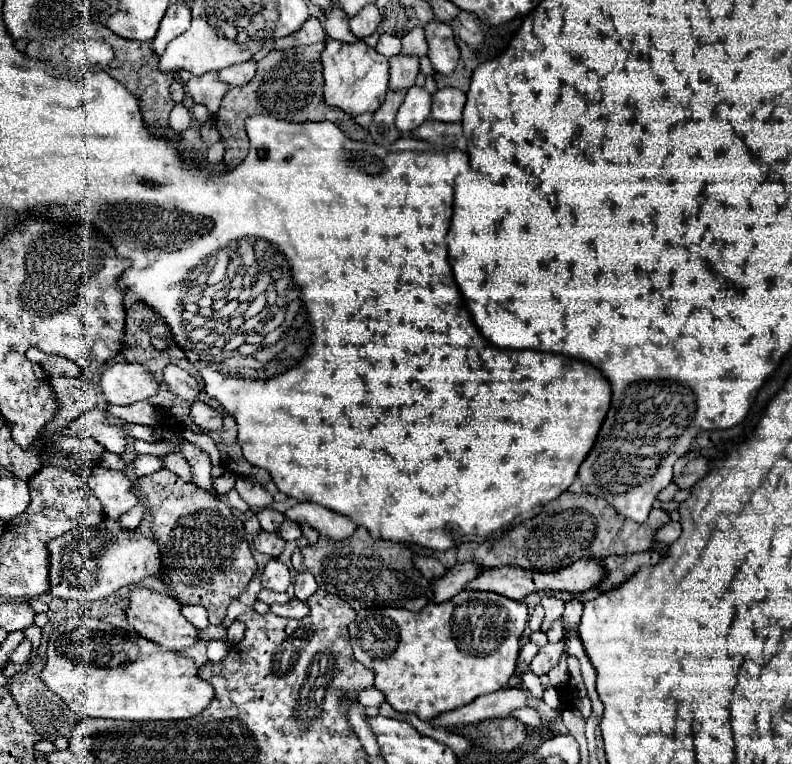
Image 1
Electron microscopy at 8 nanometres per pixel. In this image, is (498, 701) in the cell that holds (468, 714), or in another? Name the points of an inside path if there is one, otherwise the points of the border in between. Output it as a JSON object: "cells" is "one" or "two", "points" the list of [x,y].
{"cells":"one","points":[[482,704]]}

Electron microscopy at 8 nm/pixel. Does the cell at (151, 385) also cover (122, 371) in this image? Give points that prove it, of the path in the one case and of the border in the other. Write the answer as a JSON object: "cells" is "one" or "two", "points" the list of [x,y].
{"cells":"one","points":[[137,378]]}

